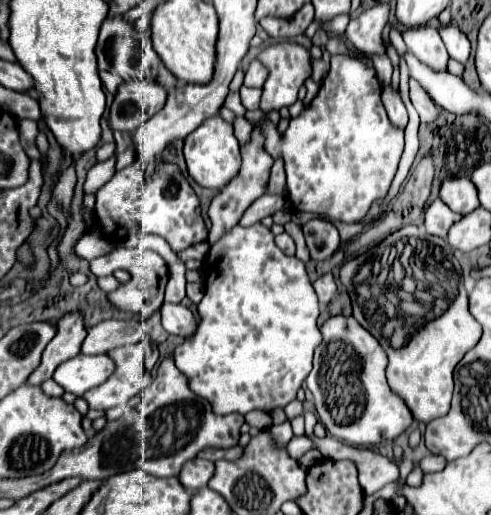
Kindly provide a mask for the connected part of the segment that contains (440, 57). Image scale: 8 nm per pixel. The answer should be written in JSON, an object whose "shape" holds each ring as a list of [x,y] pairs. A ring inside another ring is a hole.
{"shape":[[[422,26],[422,28],[412,28],[406,30],[404,42],[408,50],[426,66],[430,66],[434,72],[444,72],[448,68],[448,50],[438,34],[436,28],[432,26]]]}

